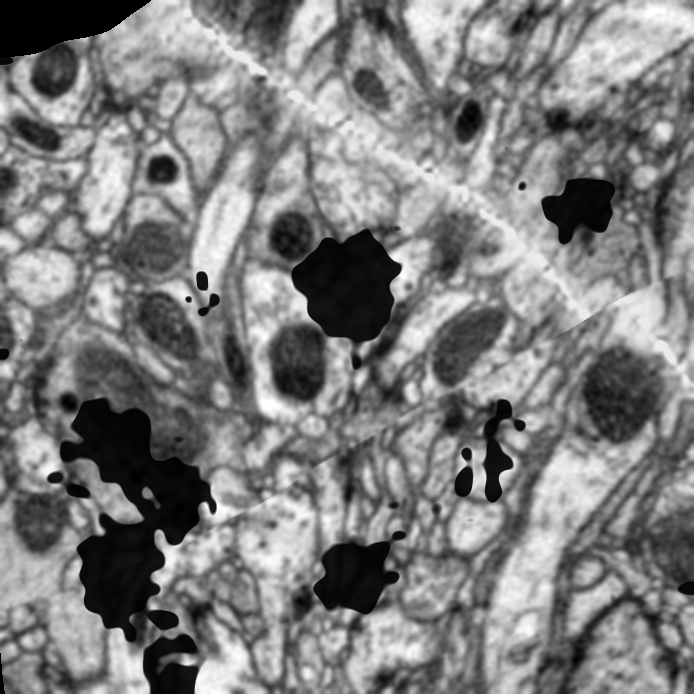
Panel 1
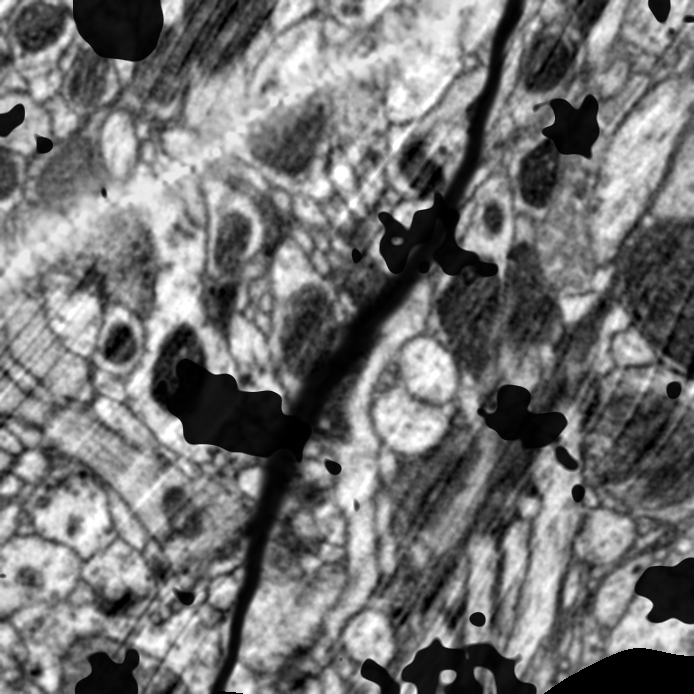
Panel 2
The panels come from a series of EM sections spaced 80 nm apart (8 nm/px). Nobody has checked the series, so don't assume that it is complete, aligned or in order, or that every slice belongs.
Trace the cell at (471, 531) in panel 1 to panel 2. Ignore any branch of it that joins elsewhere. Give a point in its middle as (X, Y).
(414, 426)

